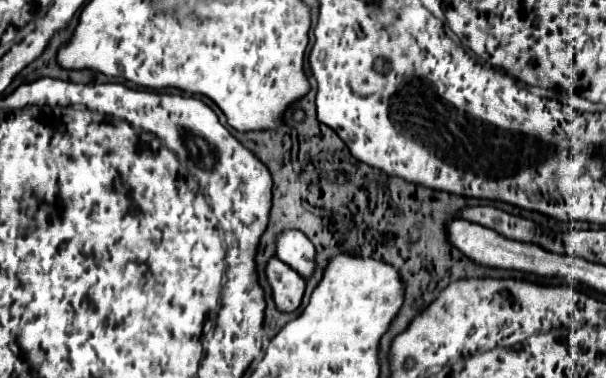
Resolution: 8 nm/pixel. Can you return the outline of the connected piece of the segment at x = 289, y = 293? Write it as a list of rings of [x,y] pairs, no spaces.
[[[272,257],[268,261],[266,275],[268,275],[270,287],[272,287],[272,297],[274,297],[276,307],[286,313],[296,311],[302,303],[302,295],[306,289],[304,277],[300,277],[286,263],[278,261],[278,257]]]

